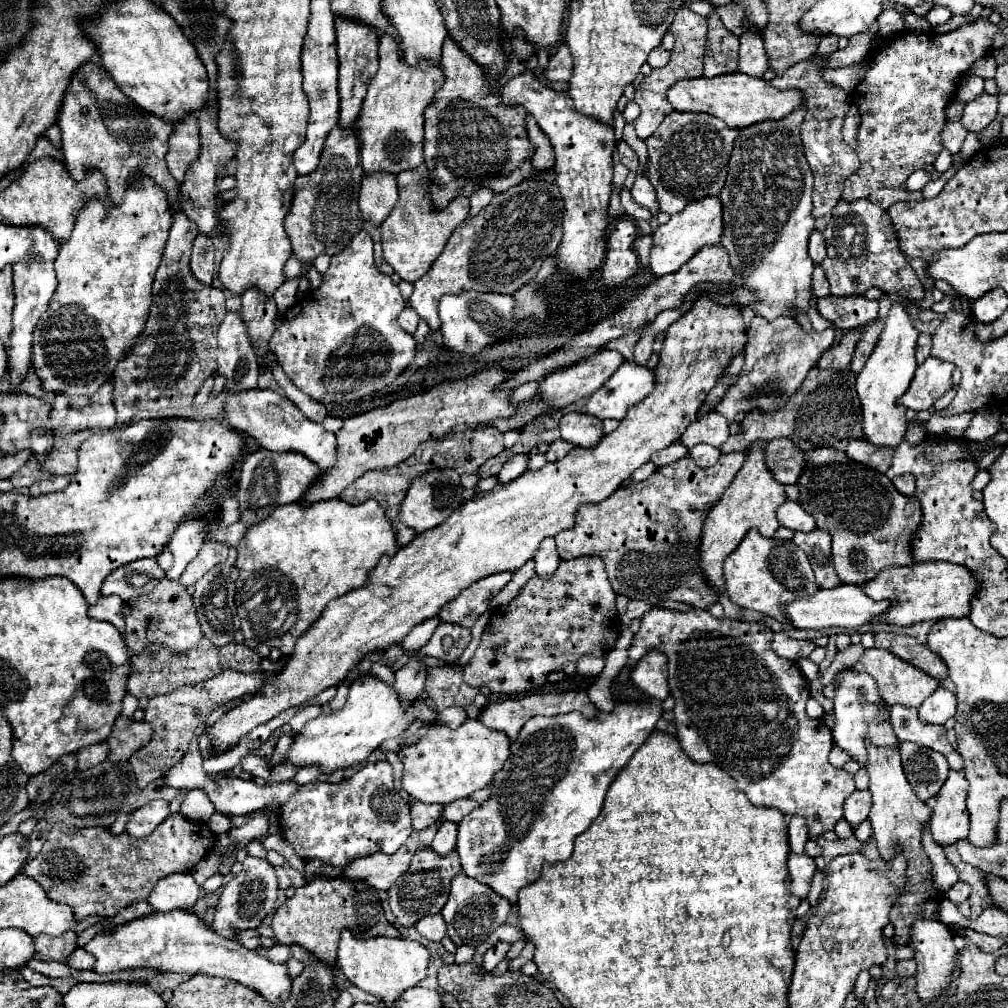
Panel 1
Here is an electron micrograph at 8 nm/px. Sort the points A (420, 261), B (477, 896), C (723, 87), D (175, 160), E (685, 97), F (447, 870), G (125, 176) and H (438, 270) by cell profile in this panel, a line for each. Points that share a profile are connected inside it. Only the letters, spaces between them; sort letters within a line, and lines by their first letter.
A
B
C E
D
F
G
H

